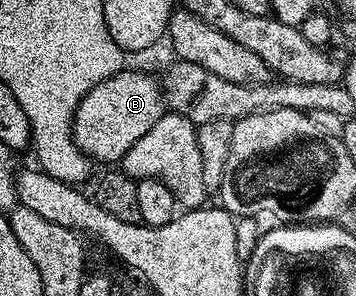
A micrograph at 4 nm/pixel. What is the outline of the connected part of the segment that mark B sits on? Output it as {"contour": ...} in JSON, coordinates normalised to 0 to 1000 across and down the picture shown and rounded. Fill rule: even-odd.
{"contour":[[[351,226],[337,243],[298,267],[287,280],[267,287],[233,334],[225,338],[225,358],[213,368],[213,395],[202,405],[202,466],[213,476],[213,493],[261,547],[326,544],[346,547],[354,510],[444,416],[444,402],[461,392],[466,378],[466,345],[461,307],[447,270],[438,274],[416,247],[390,247],[382,233]]]}

